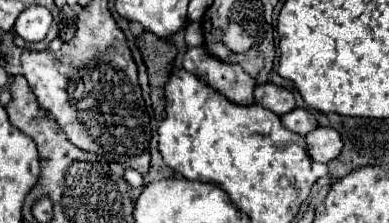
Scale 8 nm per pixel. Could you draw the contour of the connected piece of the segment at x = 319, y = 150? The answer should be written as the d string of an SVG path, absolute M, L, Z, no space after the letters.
M318 127L316 131L308 133L306 143L308 143L306 147L308 155L318 163L328 163L336 159L344 147L340 133L330 127Z

